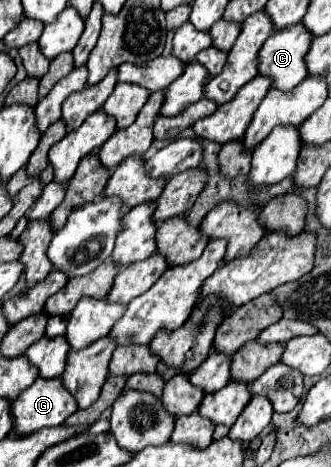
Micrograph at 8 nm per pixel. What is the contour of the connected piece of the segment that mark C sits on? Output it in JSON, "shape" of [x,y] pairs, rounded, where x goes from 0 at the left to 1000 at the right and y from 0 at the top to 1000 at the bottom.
{"shape":[[[918,51],[828,69],[779,116],[779,154],[828,171],[822,188],[882,193],[931,163],[918,120],[937,107],[937,94],[943,77]]]}

